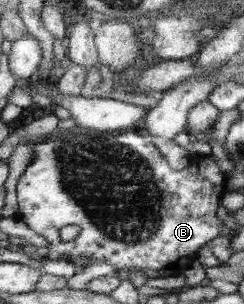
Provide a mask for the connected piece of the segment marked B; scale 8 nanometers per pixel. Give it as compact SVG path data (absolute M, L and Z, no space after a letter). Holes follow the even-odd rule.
M69 131L59 133L45 139L41 142L33 143L35 145L35 154L33 154L33 162L29 164L29 168L25 170L25 173L19 179L18 186L16 187L18 209L17 216L25 221L31 229L35 229L39 235L43 235L47 241L49 241L49 253L48 258L51 260L61 260L61 257L65 255L69 256L69 261L75 264L77 270L84 269L97 261L109 261L112 265L118 268L118 272L121 274L125 270L138 269L143 272L147 279L161 278L181 274L184 269L190 266L190 264L197 260L197 253L203 245L207 245L209 241L213 241L215 237L219 237L226 231L224 229L225 222L221 221L217 217L217 209L221 205L221 197L223 197L225 189L225 180L227 175L221 171L221 167L217 165L215 157L212 153L208 156L193 157L191 163L177 171L171 167L167 157L159 151L159 148L153 144L153 140L148 136L139 135L135 131L124 132L121 134L112 133L91 133L91 132L77 132ZM67 225L78 225L80 227L79 234L75 239L63 243L63 247L56 247L61 245L61 229L67 227Z

